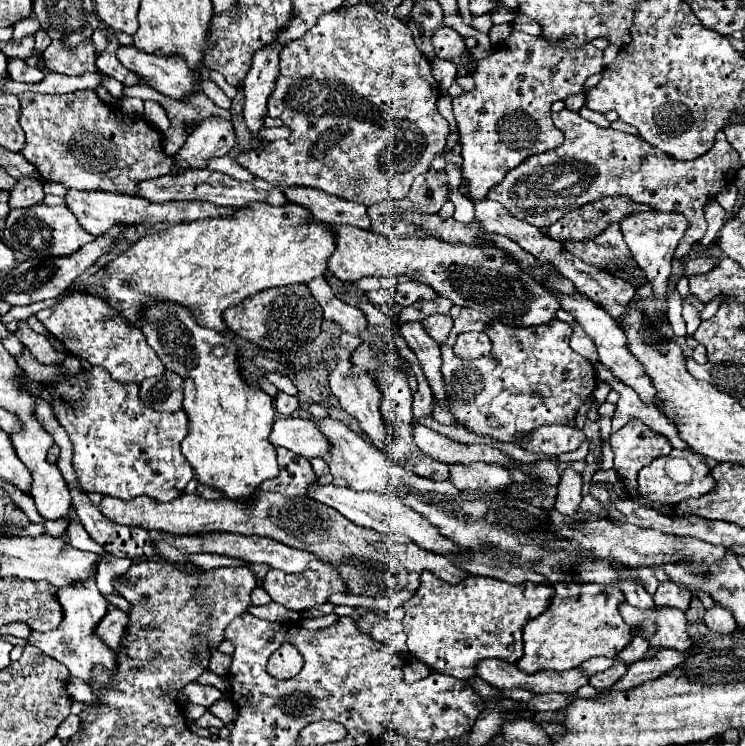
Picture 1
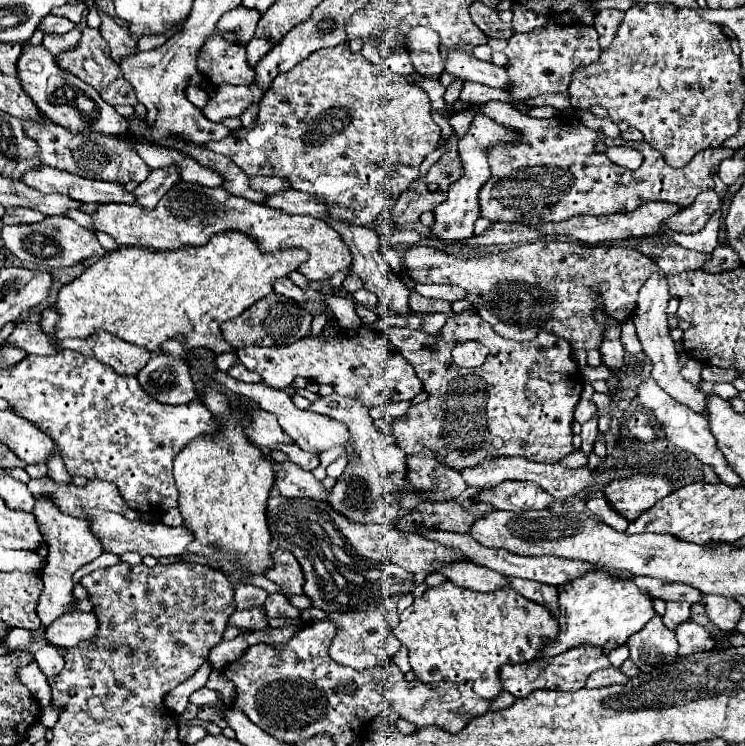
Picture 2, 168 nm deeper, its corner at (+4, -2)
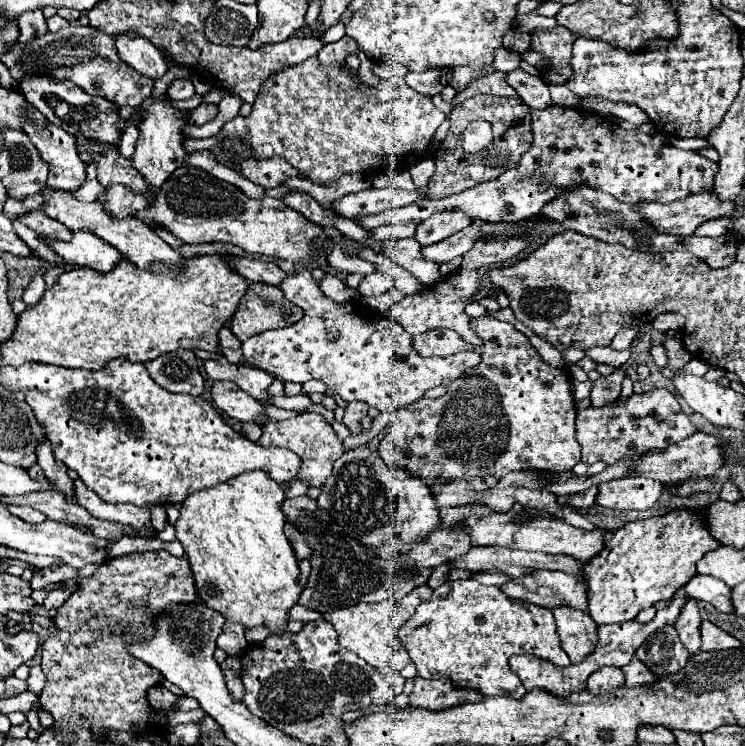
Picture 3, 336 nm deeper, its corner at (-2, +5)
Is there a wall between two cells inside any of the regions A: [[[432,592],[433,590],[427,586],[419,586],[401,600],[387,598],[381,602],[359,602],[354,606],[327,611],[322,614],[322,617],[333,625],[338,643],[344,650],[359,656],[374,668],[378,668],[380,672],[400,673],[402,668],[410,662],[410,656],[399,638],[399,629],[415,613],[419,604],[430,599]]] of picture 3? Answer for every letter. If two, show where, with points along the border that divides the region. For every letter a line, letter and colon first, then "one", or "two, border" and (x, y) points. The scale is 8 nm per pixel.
A: one

